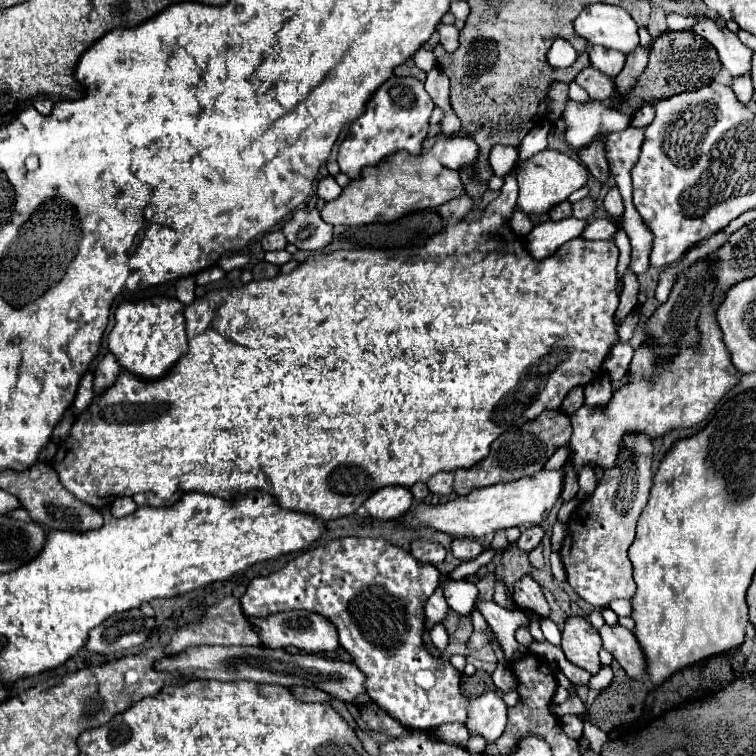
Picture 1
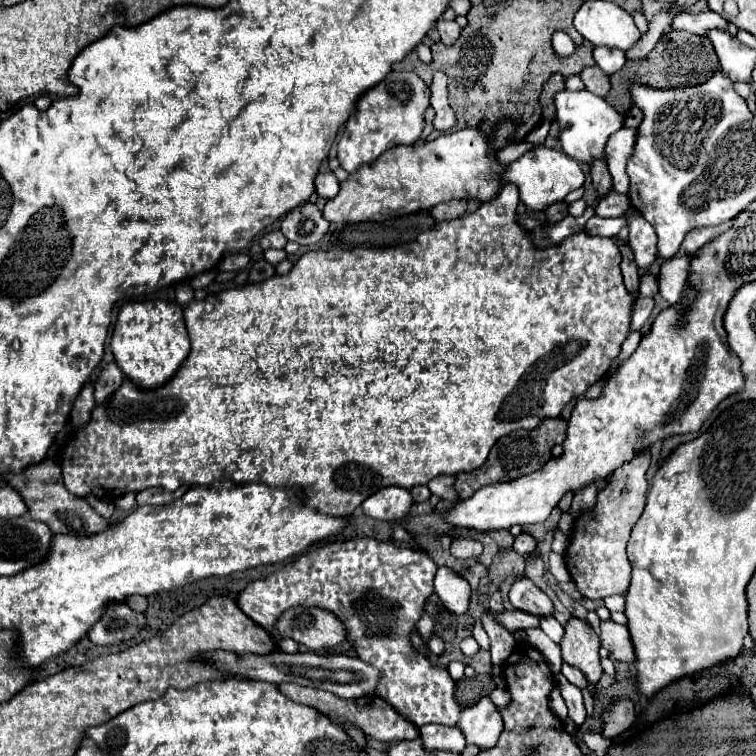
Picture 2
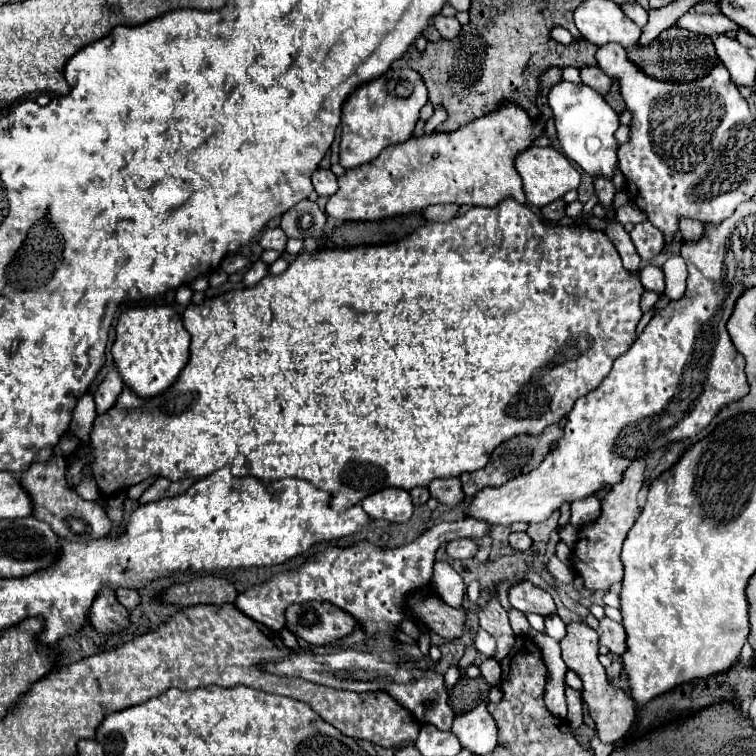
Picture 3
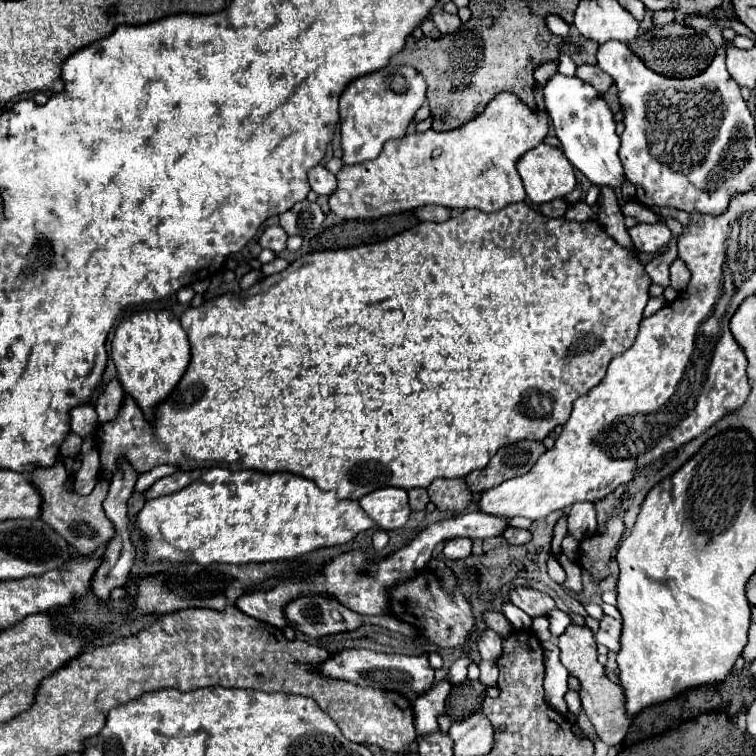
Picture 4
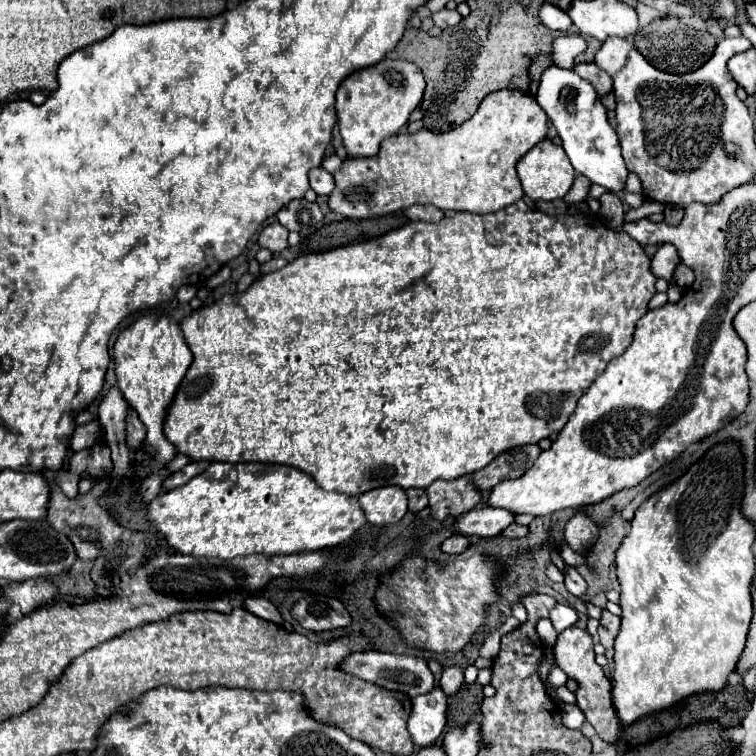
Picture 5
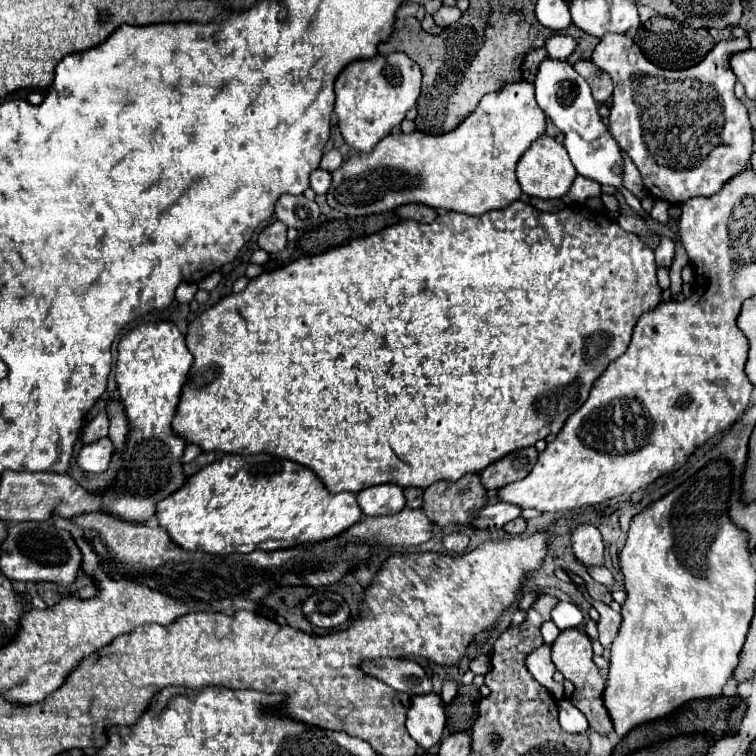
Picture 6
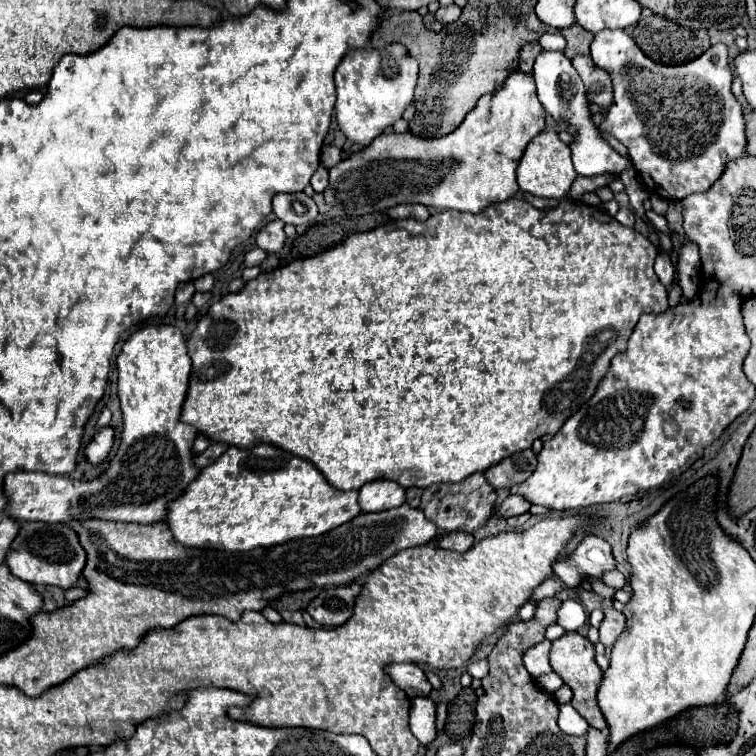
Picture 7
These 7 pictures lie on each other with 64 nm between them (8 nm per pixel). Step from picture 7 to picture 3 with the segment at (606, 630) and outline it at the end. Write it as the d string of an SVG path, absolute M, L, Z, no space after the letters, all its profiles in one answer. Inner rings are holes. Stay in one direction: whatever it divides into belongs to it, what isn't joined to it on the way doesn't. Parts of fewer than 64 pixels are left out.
M610 618L600 620L600 644L606 646L614 656L622 656L626 650L626 632L620 622L614 622Z

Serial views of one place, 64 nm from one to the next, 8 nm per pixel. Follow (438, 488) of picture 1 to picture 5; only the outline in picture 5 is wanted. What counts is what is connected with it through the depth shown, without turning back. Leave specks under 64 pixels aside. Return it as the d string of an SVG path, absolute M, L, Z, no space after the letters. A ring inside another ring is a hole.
M460 476L456 480L436 480L426 488L428 508L436 520L446 516L462 516L480 502L480 490L472 484L470 476Z

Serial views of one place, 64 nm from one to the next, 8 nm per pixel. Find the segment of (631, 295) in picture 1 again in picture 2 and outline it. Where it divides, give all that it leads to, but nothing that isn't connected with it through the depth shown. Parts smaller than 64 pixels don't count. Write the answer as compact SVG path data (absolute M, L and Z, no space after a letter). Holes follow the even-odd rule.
M612 236L612 240L616 242L616 246L620 248L620 254L622 254L622 276L624 276L624 284L630 292L636 292L638 290L638 284L640 284L640 274L638 274L638 266L634 262L634 254L632 254L632 248L628 242L622 242L618 236Z

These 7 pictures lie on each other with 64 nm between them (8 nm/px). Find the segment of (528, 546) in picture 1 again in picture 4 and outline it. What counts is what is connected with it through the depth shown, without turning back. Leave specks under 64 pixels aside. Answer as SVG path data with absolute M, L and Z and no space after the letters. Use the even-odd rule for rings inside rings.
M508 526L502 536L506 538L508 544L526 544L530 540L530 532L528 530L520 530L520 528L512 528Z

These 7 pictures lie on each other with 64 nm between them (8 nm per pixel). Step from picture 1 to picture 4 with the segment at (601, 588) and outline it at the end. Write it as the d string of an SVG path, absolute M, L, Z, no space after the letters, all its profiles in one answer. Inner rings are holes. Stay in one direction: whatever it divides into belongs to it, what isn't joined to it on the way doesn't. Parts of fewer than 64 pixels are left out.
M612 516L606 524L604 534L596 534L592 538L586 538L580 544L580 564L590 570L590 574L596 580L604 580L610 576L608 562L612 558L612 552L622 536L624 522L620 516Z

